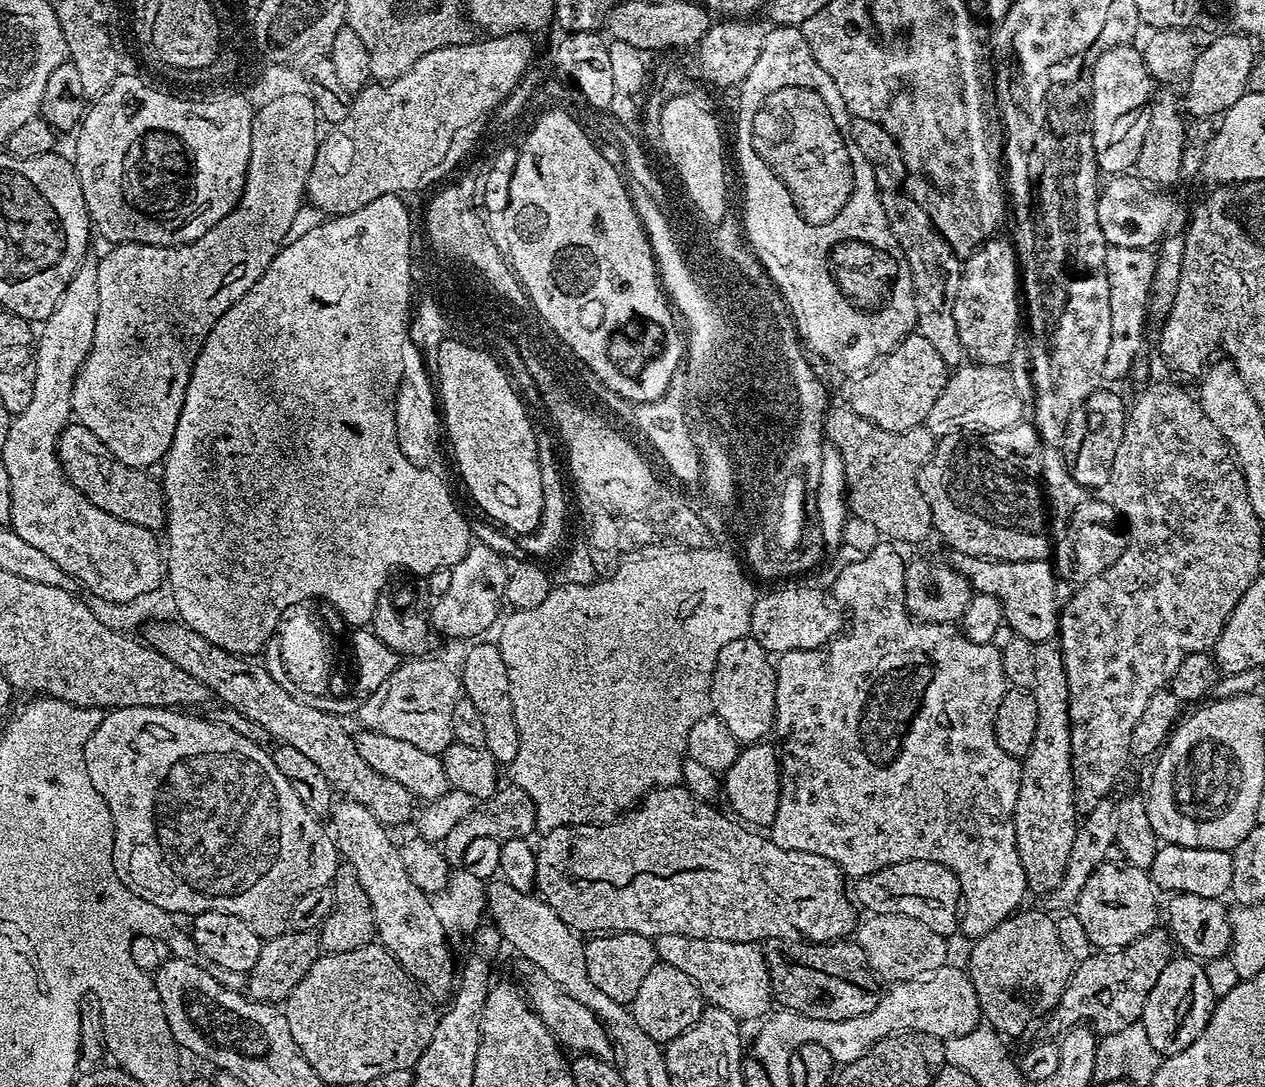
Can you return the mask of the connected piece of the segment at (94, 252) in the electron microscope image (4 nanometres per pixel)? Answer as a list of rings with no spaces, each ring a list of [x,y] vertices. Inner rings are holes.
[[[102,226],[89,227],[86,242],[78,254],[78,262],[70,270],[70,274],[55,303],[43,313],[44,329],[39,329],[40,345],[40,377],[38,390],[34,390],[34,398],[30,398],[30,406],[26,406],[11,421],[8,437],[2,446],[2,462],[6,466],[6,474],[10,474],[12,487],[12,522],[15,535],[20,536],[30,546],[42,550],[50,558],[54,558],[63,568],[72,568],[83,576],[89,585],[101,584],[108,592],[116,596],[152,596],[159,593],[164,586],[164,571],[160,557],[160,545],[157,533],[151,523],[144,518],[115,516],[82,498],[78,490],[74,490],[58,474],[54,462],[48,456],[46,447],[46,430],[52,428],[54,421],[61,415],[66,404],[65,385],[68,382],[68,370],[73,360],[83,350],[90,330],[94,326],[94,318],[98,314],[98,298],[102,290],[102,274],[106,270],[106,258],[110,254],[113,241]]]

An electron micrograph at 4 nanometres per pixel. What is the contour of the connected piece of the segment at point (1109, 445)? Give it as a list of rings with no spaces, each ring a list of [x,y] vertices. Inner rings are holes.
[[[1097,390],[1090,393],[1074,410],[1074,414],[1070,414],[1064,427],[1062,441],[1064,467],[1067,468],[1070,478],[1085,490],[1107,489],[1110,466],[1114,466],[1114,454],[1118,454],[1118,442],[1122,442],[1126,404],[1120,401],[1118,393],[1104,391]]]

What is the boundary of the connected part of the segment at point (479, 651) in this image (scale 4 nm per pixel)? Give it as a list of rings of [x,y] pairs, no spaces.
[[[484,642],[471,645],[473,648],[464,656],[464,665],[459,665],[458,675],[463,695],[470,702],[474,702],[482,717],[482,726],[486,730],[484,747],[496,759],[497,765],[507,766],[514,762],[520,745],[518,726],[514,722],[514,702],[510,702],[510,674],[506,674],[506,662],[502,662],[499,643],[480,643]]]

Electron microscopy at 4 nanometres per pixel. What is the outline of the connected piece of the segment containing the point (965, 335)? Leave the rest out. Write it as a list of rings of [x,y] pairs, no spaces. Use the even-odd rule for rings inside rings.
[[[990,238],[963,261],[959,286],[952,294],[952,313],[961,348],[981,367],[1007,367],[1017,342],[1020,317],[1020,275],[1015,247]]]

